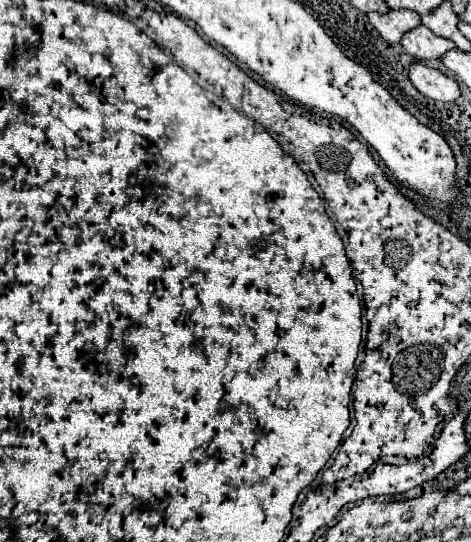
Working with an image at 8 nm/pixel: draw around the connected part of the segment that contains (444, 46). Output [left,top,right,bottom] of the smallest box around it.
[402,25,454,61]

